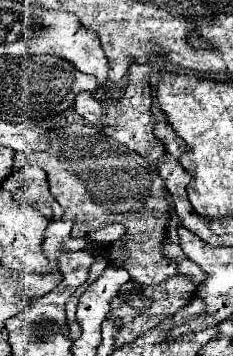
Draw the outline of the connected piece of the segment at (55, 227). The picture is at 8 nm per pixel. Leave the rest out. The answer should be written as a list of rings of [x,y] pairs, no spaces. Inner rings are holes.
[[[53,221],[47,225],[47,237],[43,239],[43,253],[49,261],[57,259],[61,253],[61,247],[69,251],[81,251],[87,245],[85,239],[73,239],[71,237],[71,221]]]

